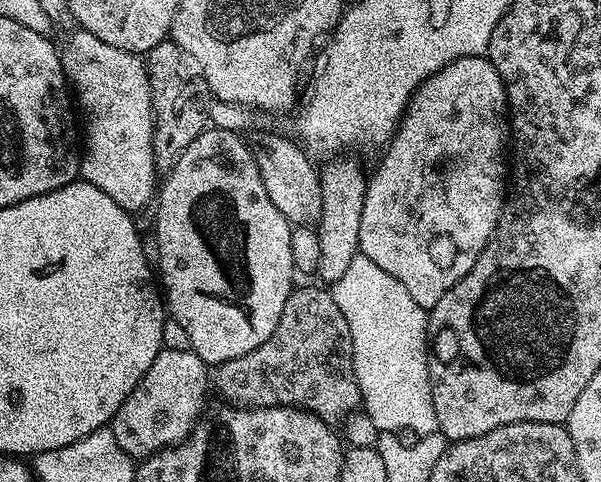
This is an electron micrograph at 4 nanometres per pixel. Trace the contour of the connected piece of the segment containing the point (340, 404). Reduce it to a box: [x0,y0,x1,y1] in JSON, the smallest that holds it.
[211,286,362,424]

